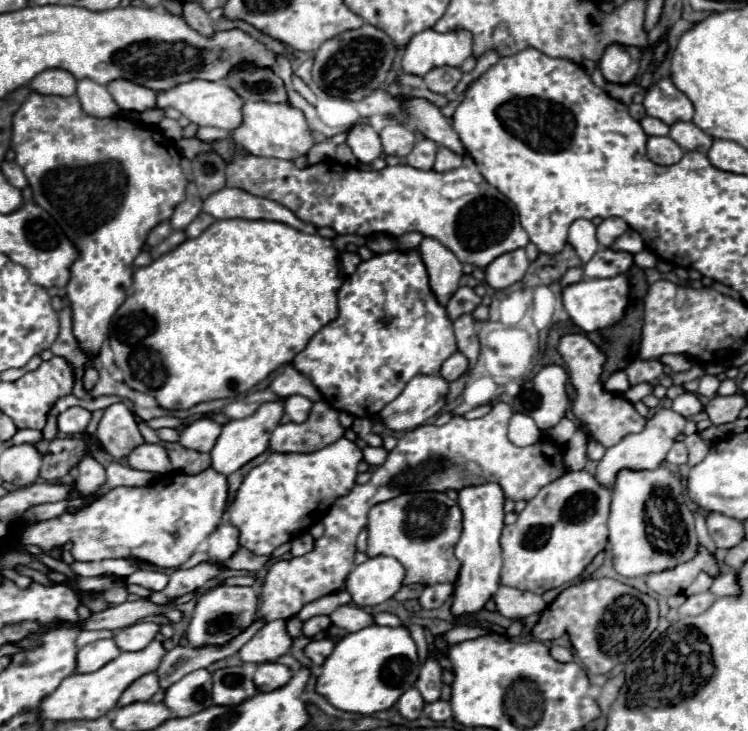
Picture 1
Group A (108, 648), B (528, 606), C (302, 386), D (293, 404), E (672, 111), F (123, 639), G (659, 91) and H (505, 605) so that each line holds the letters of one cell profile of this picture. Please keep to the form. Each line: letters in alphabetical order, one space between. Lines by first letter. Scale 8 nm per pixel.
A
B H
C
D
E G
F

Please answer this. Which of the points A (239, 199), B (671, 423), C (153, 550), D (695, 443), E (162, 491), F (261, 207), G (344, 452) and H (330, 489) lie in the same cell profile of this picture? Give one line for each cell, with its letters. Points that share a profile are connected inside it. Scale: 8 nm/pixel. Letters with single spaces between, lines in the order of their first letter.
A F
B
C E
D
G H

